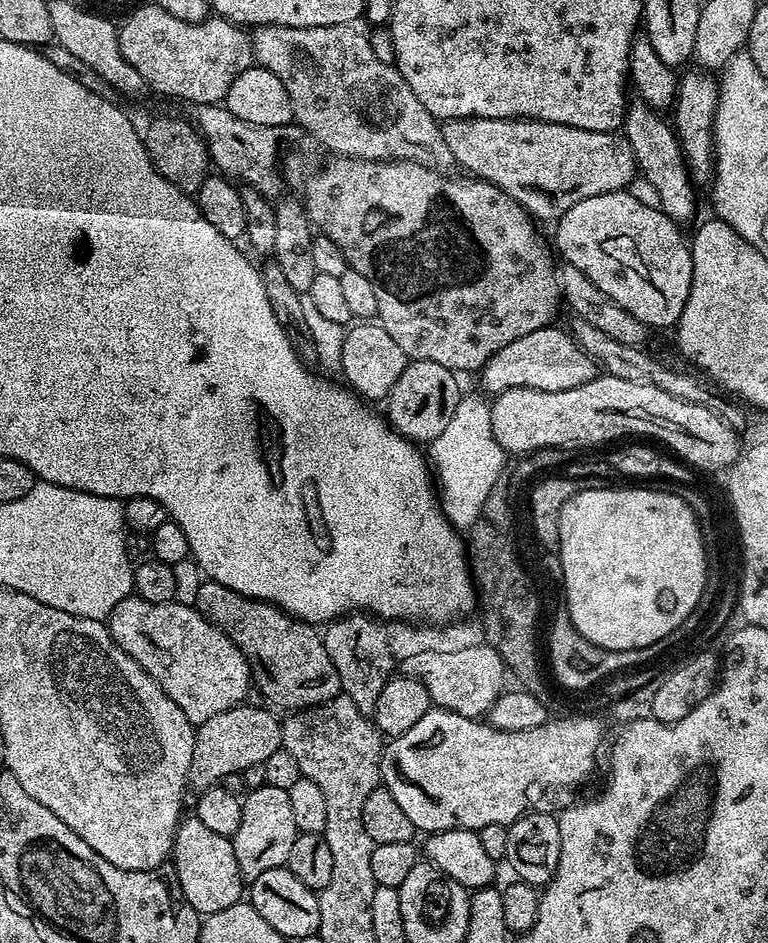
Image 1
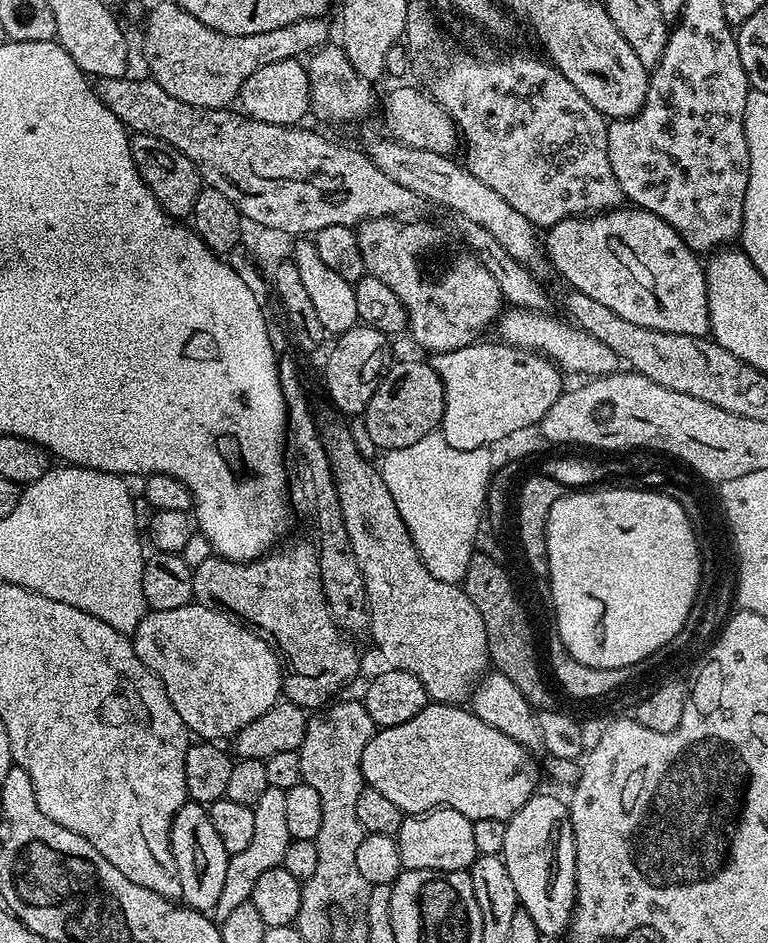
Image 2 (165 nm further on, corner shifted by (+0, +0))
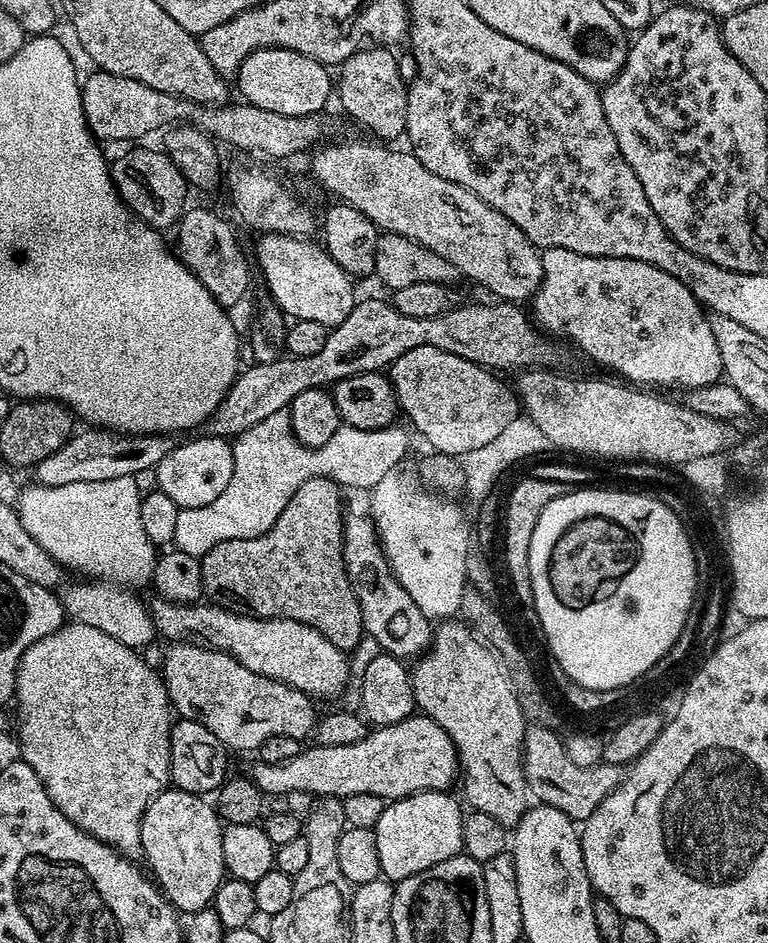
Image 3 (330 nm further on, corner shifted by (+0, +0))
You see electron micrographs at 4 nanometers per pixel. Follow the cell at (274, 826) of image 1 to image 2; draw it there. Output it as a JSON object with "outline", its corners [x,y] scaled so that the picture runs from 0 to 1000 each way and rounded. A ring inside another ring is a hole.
{"outline":[[[350,836],[341,846],[331,854],[328,862],[331,863],[331,884],[320,901],[315,906],[305,906],[297,909],[294,918],[294,932],[289,934],[289,944],[284,947],[284,957],[279,964],[279,971],[283,977],[296,973],[309,961],[324,958],[328,953],[328,945],[336,936],[336,931],[346,927],[346,923],[362,920],[368,917],[372,910],[372,897],[382,889],[378,880],[372,877],[372,842],[361,836]]]}

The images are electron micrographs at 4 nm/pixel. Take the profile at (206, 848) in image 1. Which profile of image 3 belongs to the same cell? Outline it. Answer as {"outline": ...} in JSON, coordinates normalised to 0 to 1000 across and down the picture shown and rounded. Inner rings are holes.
{"outline":[[[224,834],[207,840],[193,852],[182,879],[186,911],[193,911],[197,928],[219,958],[234,969],[262,967],[272,962],[294,932],[289,910],[289,871],[281,864],[280,856],[267,845]]]}

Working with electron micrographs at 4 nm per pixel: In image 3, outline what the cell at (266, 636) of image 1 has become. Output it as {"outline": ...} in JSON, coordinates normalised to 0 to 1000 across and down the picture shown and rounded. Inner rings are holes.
{"outline":[[[430,505],[405,507],[396,511],[378,532],[372,533],[362,551],[339,569],[289,574],[259,592],[266,632],[275,639],[286,645],[298,645],[301,649],[316,649],[340,655],[361,653],[368,657],[393,660],[430,677],[435,685],[458,689],[469,678],[475,678],[477,671],[469,639],[448,599],[449,538],[449,523]]]}

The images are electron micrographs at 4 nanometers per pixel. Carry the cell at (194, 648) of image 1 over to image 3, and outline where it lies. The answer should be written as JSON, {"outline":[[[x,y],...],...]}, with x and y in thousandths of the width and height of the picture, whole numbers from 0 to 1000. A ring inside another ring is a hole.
{"outline":[[[224,681],[217,684],[220,687],[214,691],[214,708],[211,707],[211,716],[214,718],[214,726],[219,733],[219,742],[224,745],[228,758],[241,764],[251,764],[253,766],[263,766],[263,770],[268,770],[268,774],[273,774],[273,778],[279,778],[283,783],[297,792],[303,799],[307,797],[328,797],[332,799],[341,791],[341,787],[346,787],[346,783],[353,780],[376,780],[384,785],[396,787],[401,780],[408,779],[414,762],[414,754],[409,748],[408,739],[400,738],[393,732],[379,730],[375,725],[362,723],[357,719],[346,719],[341,715],[333,715],[331,710],[326,710],[320,706],[315,706],[315,702],[306,700],[297,691],[285,691],[284,688],[272,685],[266,681]]]}

